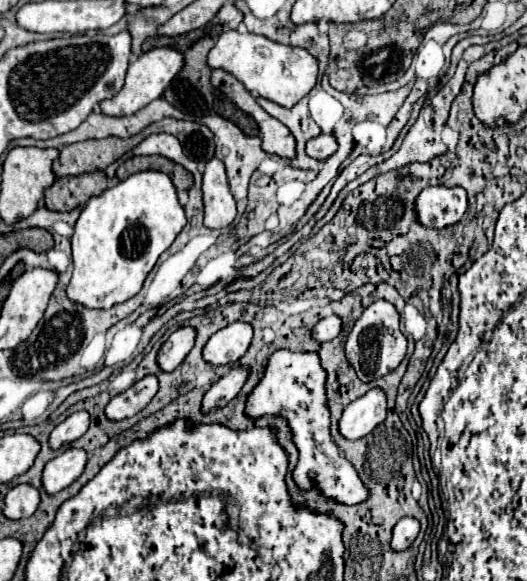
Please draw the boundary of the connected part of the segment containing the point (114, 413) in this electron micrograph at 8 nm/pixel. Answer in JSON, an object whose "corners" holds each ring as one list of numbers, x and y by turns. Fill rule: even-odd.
{"corners":[[144,376,138,380,132,388,126,392,114,396,106,406,106,418,108,420,124,420,134,414,138,414,158,392,158,380,156,376]]}

